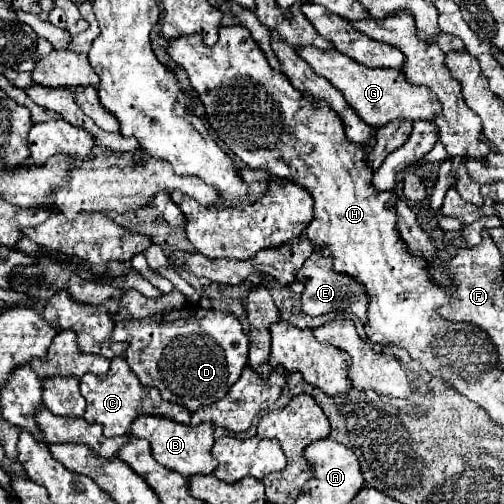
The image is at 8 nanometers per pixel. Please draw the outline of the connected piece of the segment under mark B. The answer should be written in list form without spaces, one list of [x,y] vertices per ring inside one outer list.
[[[139,414],[131,424],[131,432],[137,438],[149,440],[153,458],[165,468],[179,472],[185,478],[195,474],[213,474],[213,470],[217,468],[217,460],[211,456],[211,446],[215,442],[213,430],[215,430],[213,424],[187,426],[187,424],[173,422],[169,418],[165,420],[165,416],[153,416],[153,414]]]

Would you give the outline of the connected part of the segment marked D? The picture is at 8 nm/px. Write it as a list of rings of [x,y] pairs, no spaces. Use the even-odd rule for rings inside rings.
[[[199,304],[149,316],[143,322],[121,320],[113,330],[113,340],[127,342],[127,362],[145,386],[155,386],[163,400],[181,404],[189,412],[221,400],[247,366],[249,340],[239,320],[231,312],[201,308]]]

